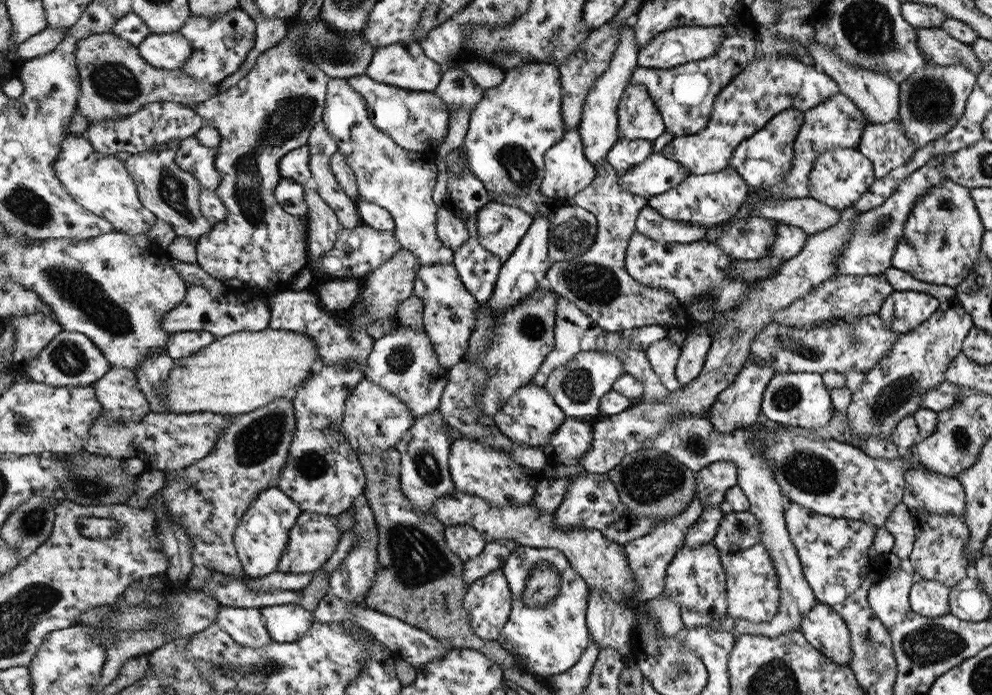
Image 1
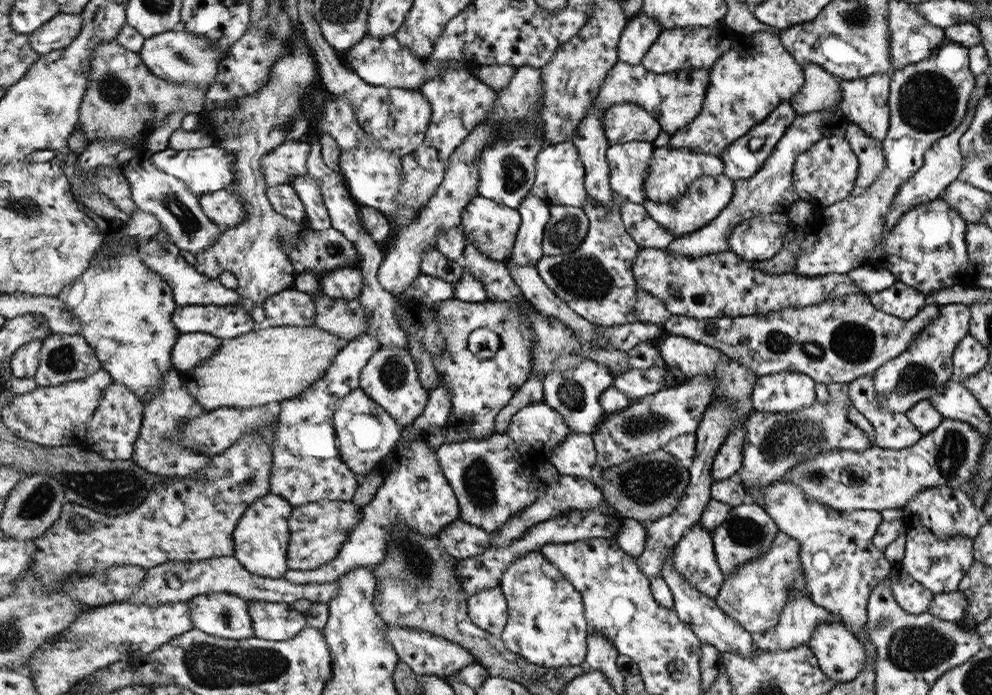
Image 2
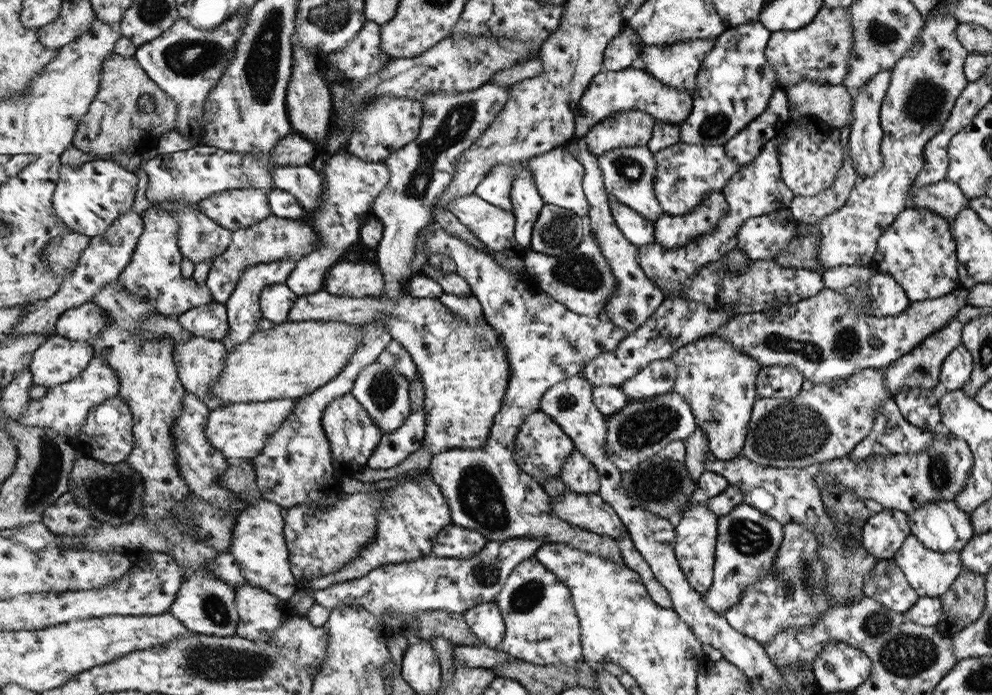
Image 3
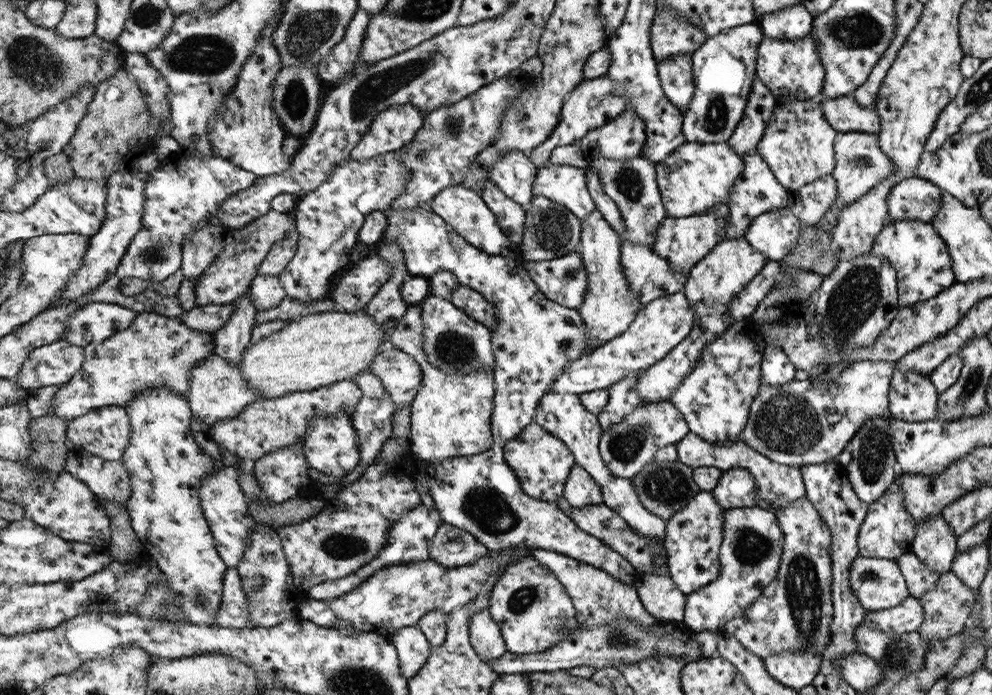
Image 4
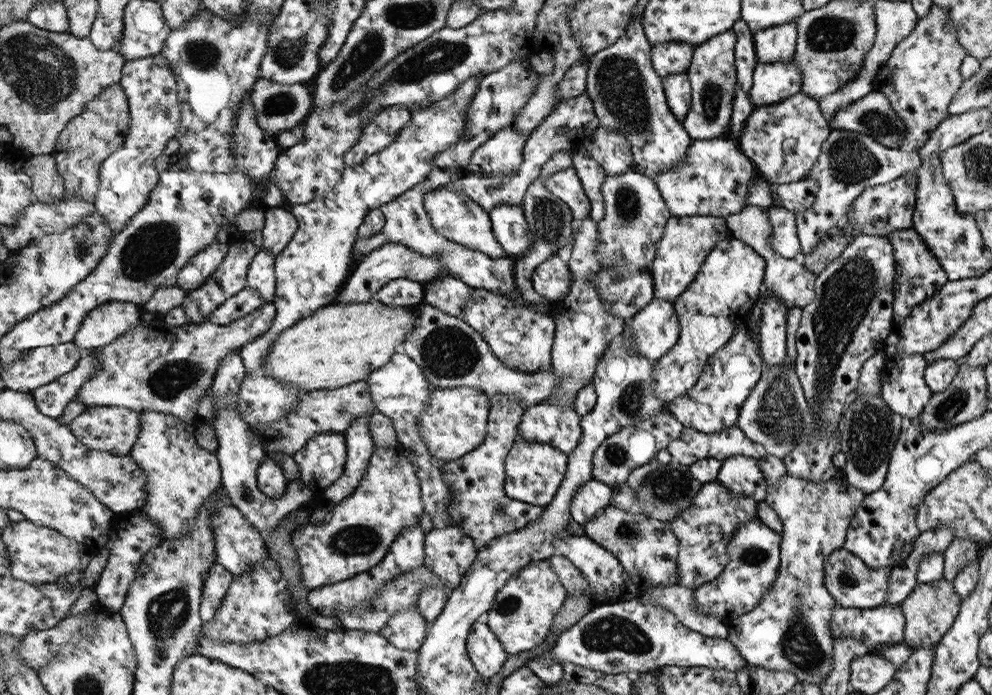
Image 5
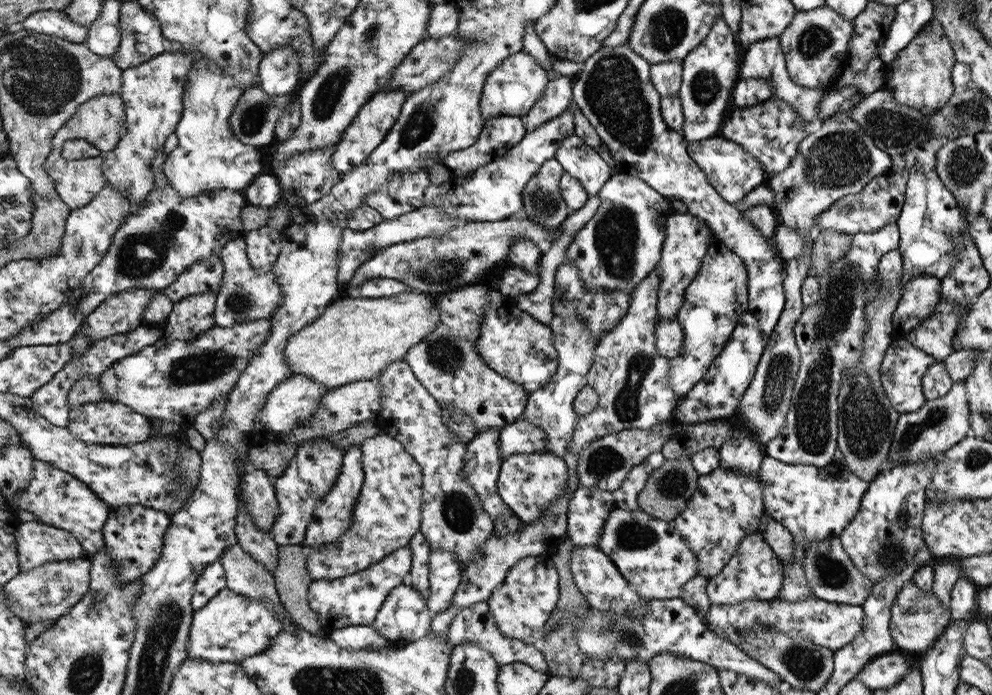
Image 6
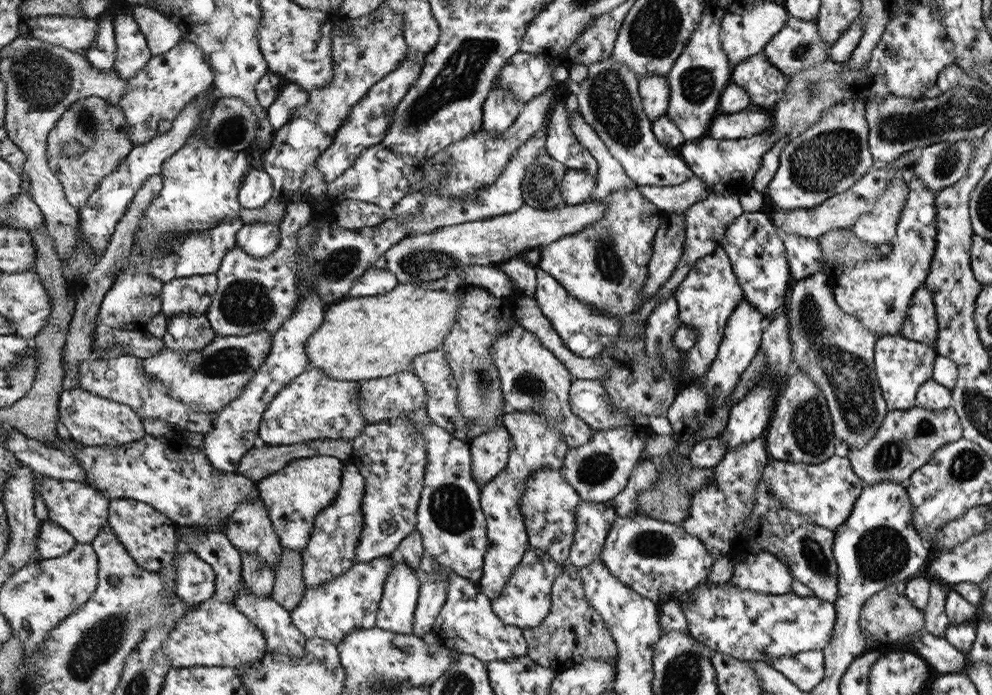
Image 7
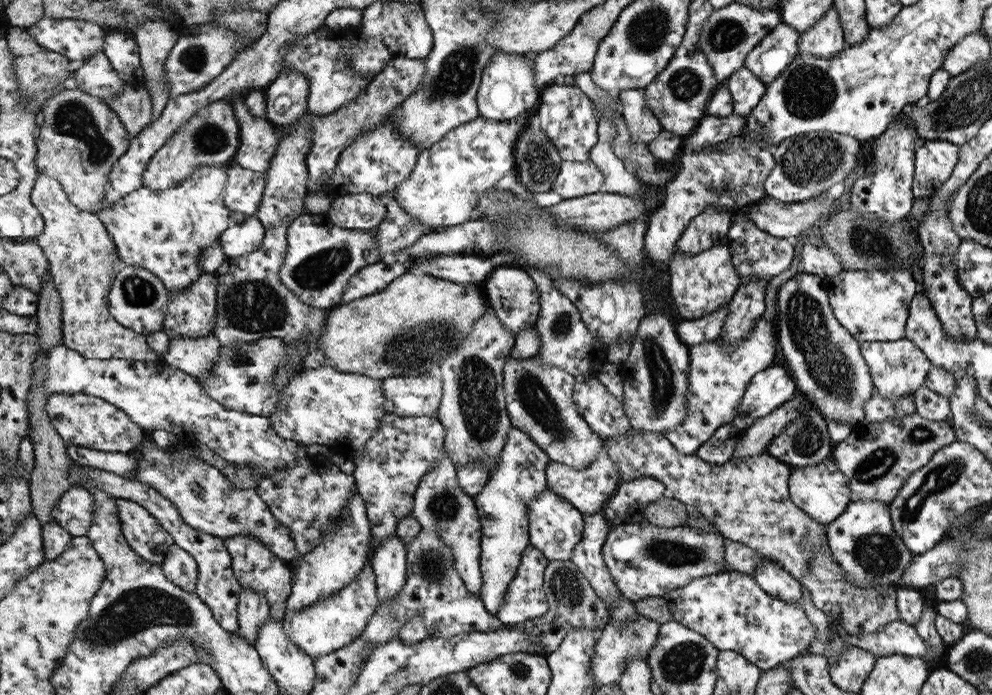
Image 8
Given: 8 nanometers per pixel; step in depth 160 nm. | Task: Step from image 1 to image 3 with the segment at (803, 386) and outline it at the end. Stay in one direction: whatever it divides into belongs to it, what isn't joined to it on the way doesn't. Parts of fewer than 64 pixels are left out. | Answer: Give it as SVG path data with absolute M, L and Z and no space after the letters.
M790 365L763 367L758 376L758 398L789 399L802 392L803 374Z

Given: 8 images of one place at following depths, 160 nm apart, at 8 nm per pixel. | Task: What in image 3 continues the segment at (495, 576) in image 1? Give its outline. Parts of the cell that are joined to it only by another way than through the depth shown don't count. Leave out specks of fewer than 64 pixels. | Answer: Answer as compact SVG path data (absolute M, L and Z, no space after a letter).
M495 600L473 606L463 615L467 625L482 639L484 645L491 649L500 647L506 636L506 622Z

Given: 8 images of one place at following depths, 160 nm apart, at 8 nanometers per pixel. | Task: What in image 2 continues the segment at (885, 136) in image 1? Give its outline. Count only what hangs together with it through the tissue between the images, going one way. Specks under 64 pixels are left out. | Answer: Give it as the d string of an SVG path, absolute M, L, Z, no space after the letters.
M850 123L846 138L858 159L858 172L850 196L860 196L887 168L884 142L877 142L857 124Z

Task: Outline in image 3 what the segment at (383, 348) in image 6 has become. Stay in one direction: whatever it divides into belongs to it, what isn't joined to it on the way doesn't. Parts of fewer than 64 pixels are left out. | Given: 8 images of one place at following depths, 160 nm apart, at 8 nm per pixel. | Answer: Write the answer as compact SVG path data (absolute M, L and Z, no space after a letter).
M286 321L272 329L256 331L246 342L228 348L227 365L220 380L213 385L217 399L230 403L264 402L280 399L300 399L338 377L363 341L362 328L340 321Z

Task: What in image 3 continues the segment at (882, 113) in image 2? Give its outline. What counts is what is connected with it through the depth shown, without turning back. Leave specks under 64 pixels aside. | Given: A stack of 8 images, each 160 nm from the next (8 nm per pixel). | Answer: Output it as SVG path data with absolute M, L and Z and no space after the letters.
M884 70L882 73L876 74L875 77L868 81L866 85L861 86L860 88L856 88L854 91L851 91L854 99L853 99L853 110L855 120L852 121L851 124L851 134L850 141L847 142L849 147L847 148L847 152L849 152L849 156L846 155L845 151L845 160L853 160L854 165L858 167L859 178L860 180L864 178L868 178L870 176L874 176L879 172L880 169L883 168L883 153L882 153L882 140L884 130L881 123L881 110L883 101L886 98L887 90L890 86L891 82L891 72L888 70Z

